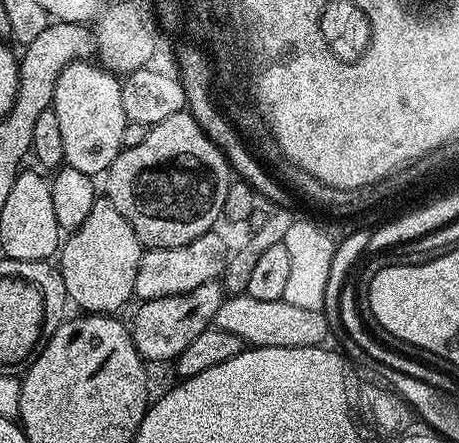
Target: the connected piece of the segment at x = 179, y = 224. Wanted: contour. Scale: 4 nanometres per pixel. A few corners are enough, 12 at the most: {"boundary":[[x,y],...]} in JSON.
{"boundary":[[177,111],[126,147],[106,201],[144,247],[208,233],[233,181]]}

